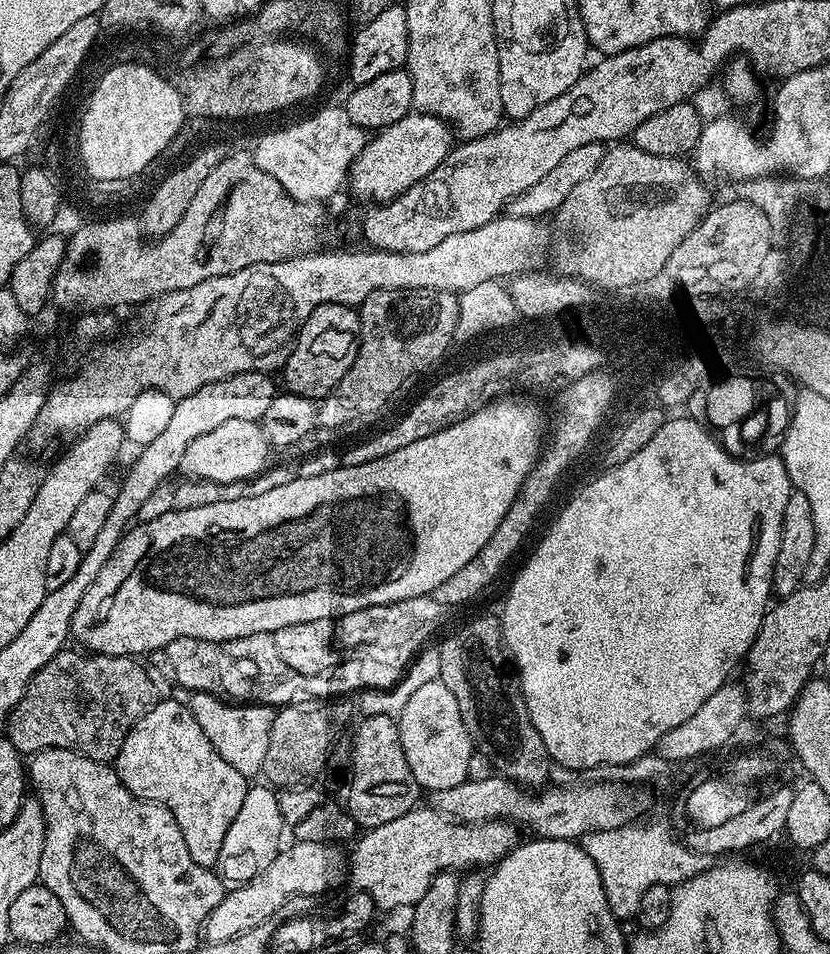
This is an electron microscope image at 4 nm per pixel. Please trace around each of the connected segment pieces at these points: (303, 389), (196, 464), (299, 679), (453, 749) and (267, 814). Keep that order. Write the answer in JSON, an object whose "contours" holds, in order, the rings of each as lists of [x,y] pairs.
{"contours":[[[[323,304],[306,318],[302,330],[296,335],[296,345],[285,362],[282,375],[283,387],[295,396],[317,402],[329,396],[342,382],[346,370],[354,366],[360,349],[360,314],[355,307],[346,304]]],[[[230,418],[214,430],[206,430],[202,438],[194,438],[182,454],[179,475],[194,480],[213,480],[219,484],[250,480],[269,467],[270,445],[263,427],[257,421],[246,418]]],[[[271,632],[226,640],[222,645],[222,656],[220,670],[224,677],[223,691],[229,692],[227,695],[233,701],[283,706],[301,699],[304,691],[324,692],[324,688],[316,684],[316,676],[304,676],[295,672],[282,660]]],[[[440,679],[419,687],[411,695],[410,702],[398,716],[398,723],[410,774],[414,774],[425,793],[450,790],[450,786],[458,786],[468,779],[474,745],[462,722],[462,710],[458,710],[458,702],[454,702],[454,694],[446,690]]],[[[256,783],[249,787],[246,798],[242,798],[242,810],[238,810],[234,822],[230,822],[226,842],[222,842],[218,872],[232,886],[245,884],[262,874],[262,870],[266,870],[266,866],[270,866],[270,862],[274,862],[279,854],[282,847],[280,835],[286,832],[279,795],[267,783]]]]}

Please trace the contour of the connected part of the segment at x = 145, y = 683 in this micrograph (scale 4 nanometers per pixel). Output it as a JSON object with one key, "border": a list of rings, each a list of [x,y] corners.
{"border":[[[65,650],[50,658],[42,670],[32,676],[26,694],[12,708],[6,725],[6,738],[22,754],[35,754],[43,748],[69,748],[105,762],[115,761],[122,742],[144,713],[156,703],[156,684],[148,677],[139,659],[130,656],[85,655],[83,651]]]}

